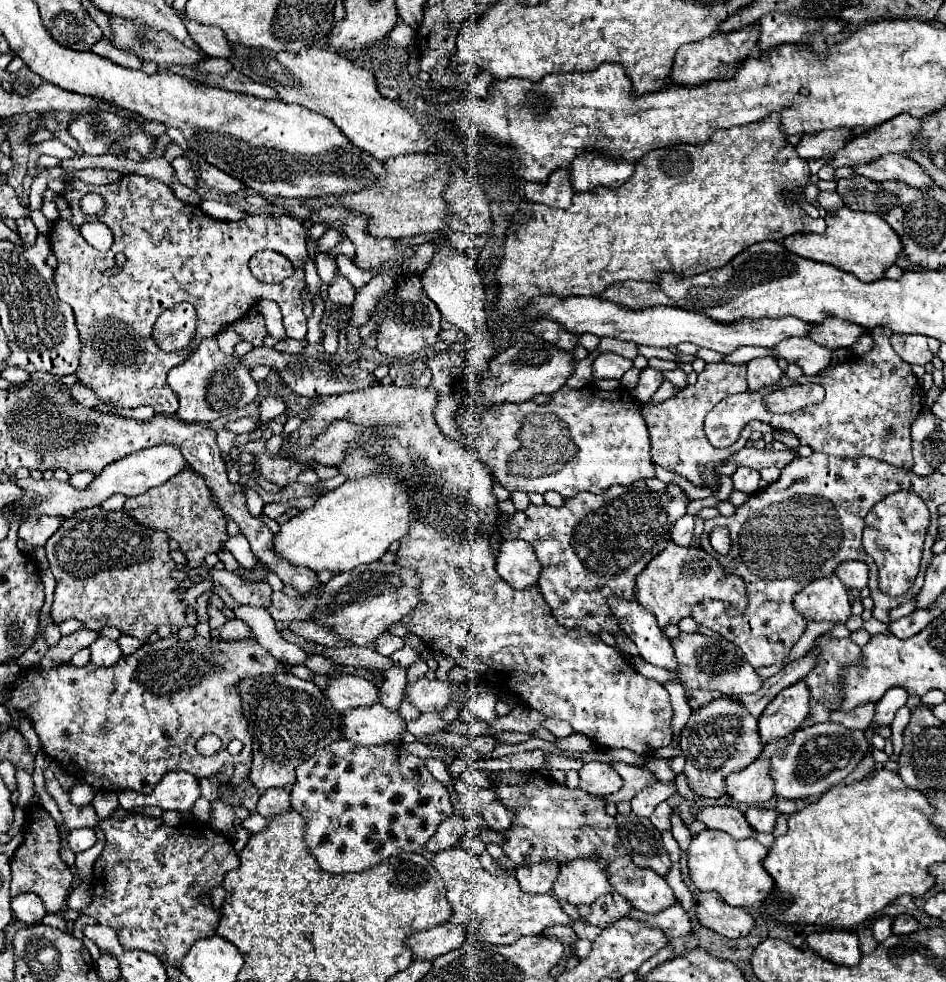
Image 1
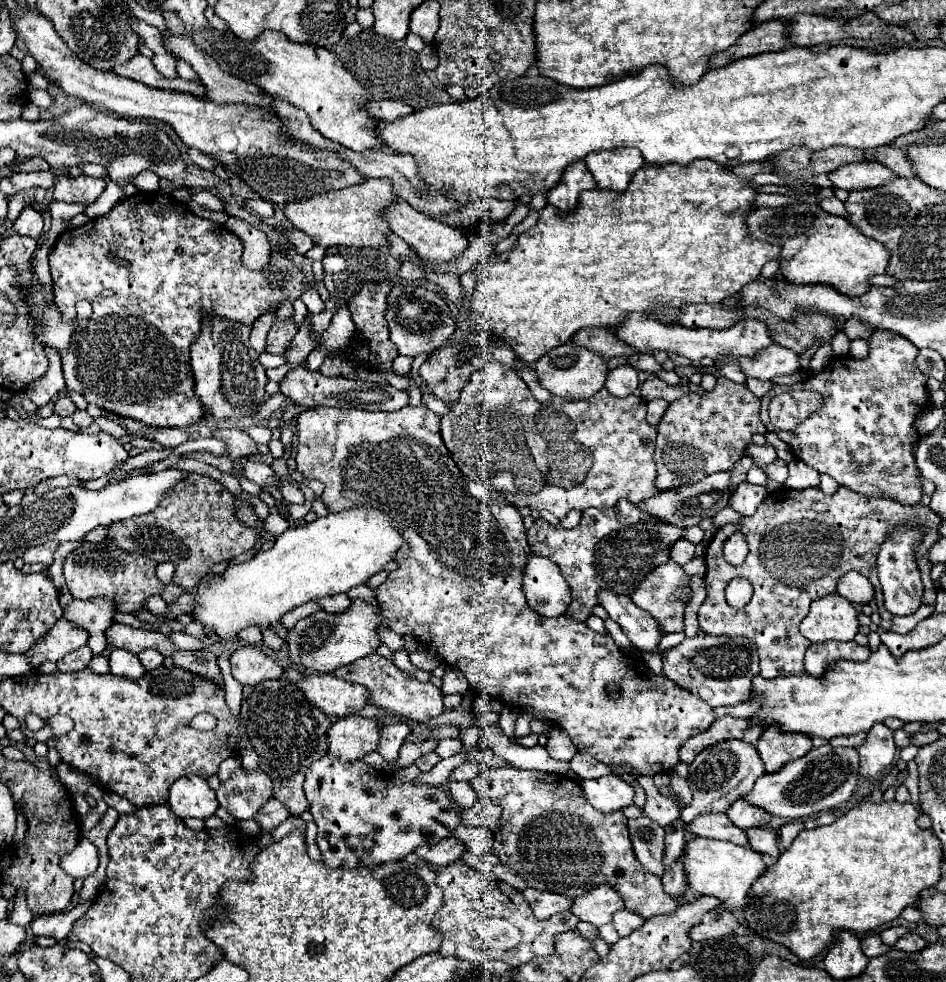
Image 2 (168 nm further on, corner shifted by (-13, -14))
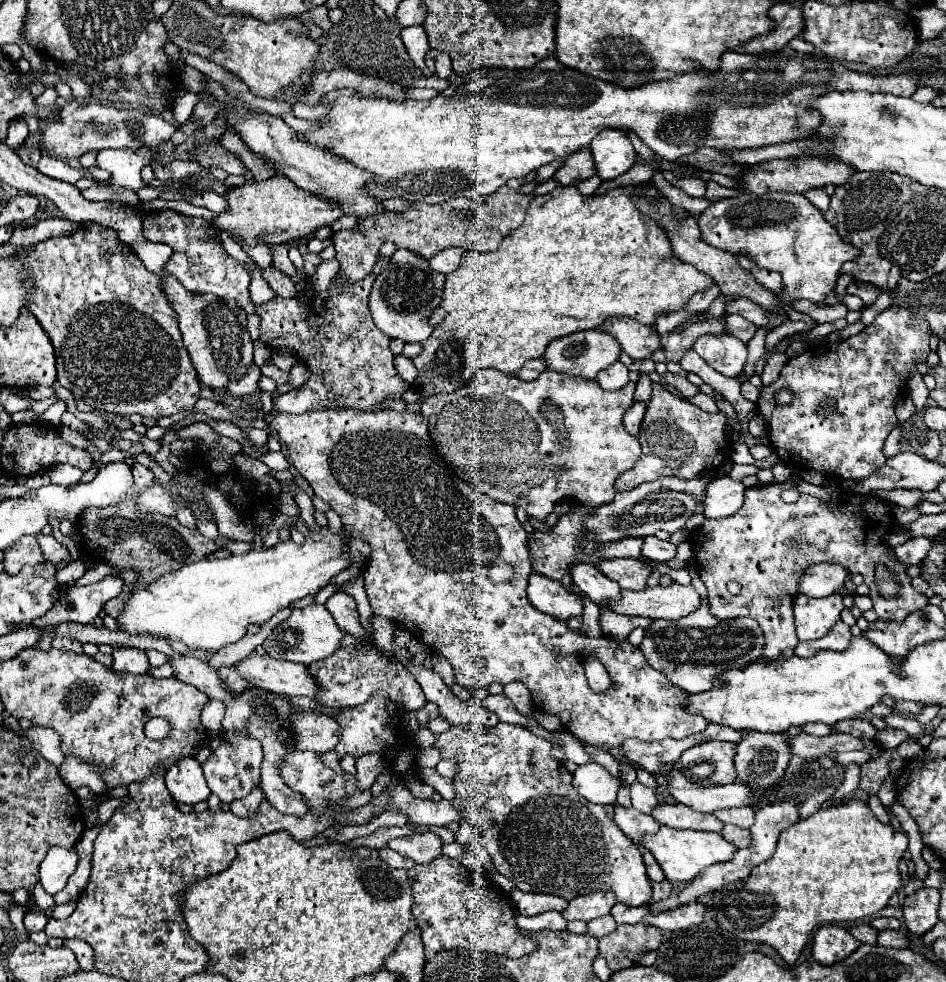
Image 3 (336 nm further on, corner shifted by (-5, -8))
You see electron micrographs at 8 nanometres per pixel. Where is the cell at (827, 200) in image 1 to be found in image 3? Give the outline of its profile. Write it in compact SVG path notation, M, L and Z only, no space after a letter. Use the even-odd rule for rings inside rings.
M812 188L812 190L808 190L806 194L804 194L820 212L824 212L826 208L828 208L828 202L830 202L830 196L822 190L822 188Z

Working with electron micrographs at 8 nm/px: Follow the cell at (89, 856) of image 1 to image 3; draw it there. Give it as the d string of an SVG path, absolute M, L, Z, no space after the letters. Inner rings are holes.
M30 910L24 916L24 928L28 932L40 932L40 930L44 930L46 922L48 922L48 916L44 912L40 912L40 910Z

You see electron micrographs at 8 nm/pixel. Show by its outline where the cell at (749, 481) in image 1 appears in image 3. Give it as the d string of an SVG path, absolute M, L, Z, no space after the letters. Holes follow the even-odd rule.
M730 476L714 478L706 484L704 496L704 516L706 518L726 518L736 514L744 504L744 490L742 482L732 480Z

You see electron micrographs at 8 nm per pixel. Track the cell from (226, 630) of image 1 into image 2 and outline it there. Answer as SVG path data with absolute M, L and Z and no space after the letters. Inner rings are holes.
M240 646L230 656L232 674L244 686L256 686L262 680L282 678L284 668L256 646Z

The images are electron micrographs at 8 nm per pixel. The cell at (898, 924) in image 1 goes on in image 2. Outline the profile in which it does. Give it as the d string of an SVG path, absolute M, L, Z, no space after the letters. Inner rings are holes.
M908 932L906 936L902 936L898 942L896 942L896 950L904 950L904 952L918 952L926 946L926 940L914 932Z

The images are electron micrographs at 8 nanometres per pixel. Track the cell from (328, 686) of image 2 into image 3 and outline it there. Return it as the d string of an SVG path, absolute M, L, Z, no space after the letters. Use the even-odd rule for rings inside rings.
M252 652L244 660L236 662L234 668L252 686L268 690L268 692L288 694L288 696L314 696L316 694L316 682L312 680L306 666L302 664L282 662L266 654Z

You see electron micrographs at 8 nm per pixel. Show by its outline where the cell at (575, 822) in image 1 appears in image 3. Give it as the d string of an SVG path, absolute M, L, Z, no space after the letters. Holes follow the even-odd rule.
M466 724L450 726L436 738L440 742L442 760L456 760L458 774L454 776L456 796L452 806L464 808L464 820L478 826L478 842L490 854L496 872L510 878L522 892L542 892L572 900L586 892L610 890L628 906L642 906L650 902L652 884L648 882L640 848L614 824L614 806L592 804L578 796L572 788L572 774L552 756L552 744L534 736L524 726L496 724L494 728ZM470 762L476 762L470 768ZM472 772L472 774L470 774Z

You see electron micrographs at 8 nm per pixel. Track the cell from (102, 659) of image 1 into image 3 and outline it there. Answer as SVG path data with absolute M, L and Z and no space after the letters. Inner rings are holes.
M116 648L114 650L114 664L112 668L116 672L128 672L128 674L146 674L150 670L146 652L138 648Z

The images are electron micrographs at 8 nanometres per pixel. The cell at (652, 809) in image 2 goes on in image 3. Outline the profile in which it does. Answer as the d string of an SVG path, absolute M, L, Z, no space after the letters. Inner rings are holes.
M634 782L630 786L630 798L632 798L632 806L644 814L650 814L656 804L658 804L658 798L656 798L656 792L652 788L646 788L644 784L640 782Z

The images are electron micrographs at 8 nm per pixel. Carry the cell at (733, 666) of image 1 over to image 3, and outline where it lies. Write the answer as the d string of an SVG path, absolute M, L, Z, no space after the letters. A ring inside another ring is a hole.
M708 606L680 618L680 620L652 620L644 630L644 640L638 646L650 666L688 694L700 694L714 686L714 678L730 668L748 666L762 658L764 634L752 618L720 620L710 614Z

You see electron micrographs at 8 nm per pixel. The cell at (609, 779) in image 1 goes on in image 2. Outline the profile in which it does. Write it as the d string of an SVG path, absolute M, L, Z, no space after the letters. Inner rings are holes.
M614 774L594 780L584 780L582 790L588 802L600 812L614 812L634 804L634 788Z

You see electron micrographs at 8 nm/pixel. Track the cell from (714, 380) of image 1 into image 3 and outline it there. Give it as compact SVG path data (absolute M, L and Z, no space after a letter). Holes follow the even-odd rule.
M652 382L652 396L646 406L646 414L640 426L640 446L642 454L632 470L616 478L616 490L632 490L642 482L660 476L678 476L692 480L708 470L714 470L728 460L732 454L732 442L726 436L726 414L708 414L698 406L690 404L668 386Z

